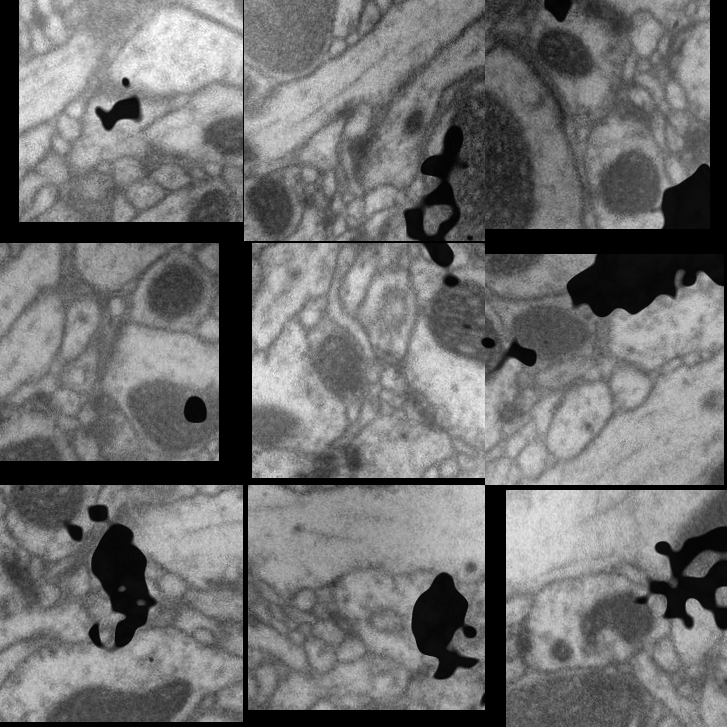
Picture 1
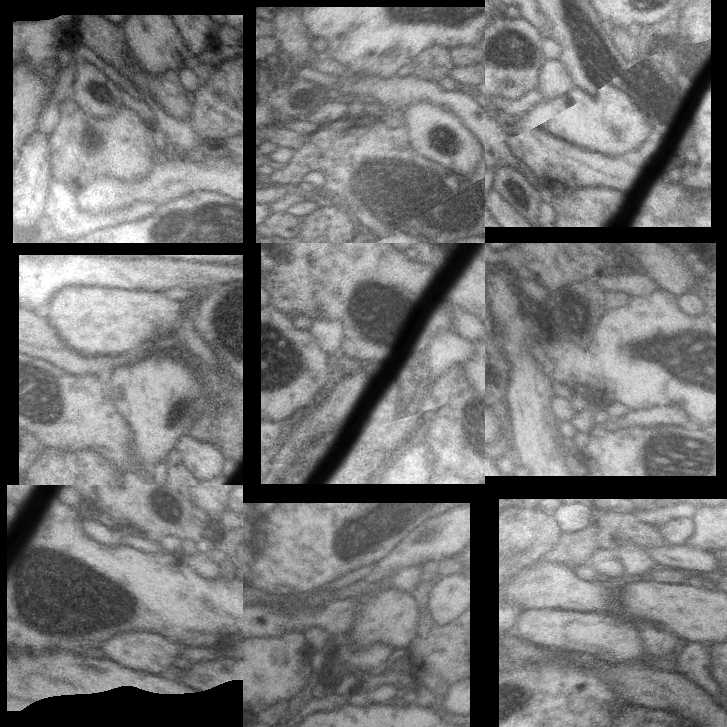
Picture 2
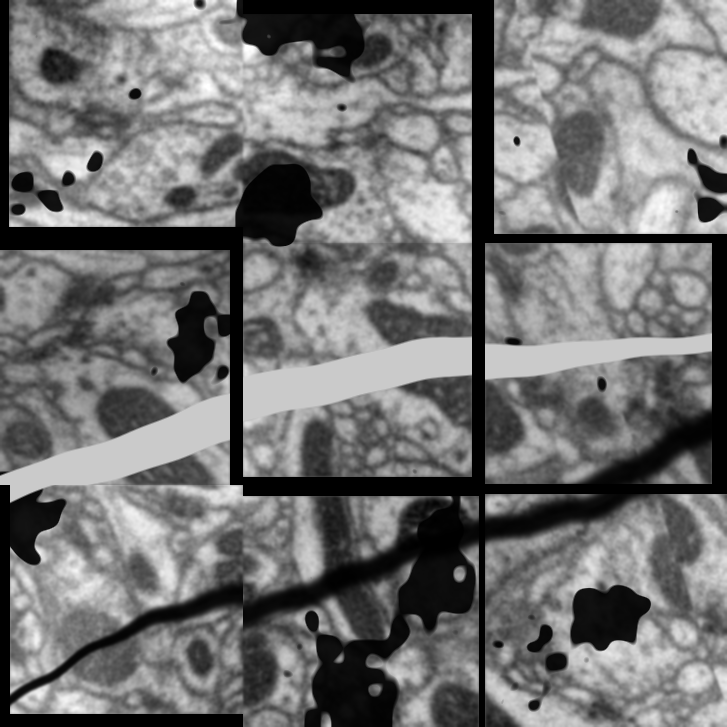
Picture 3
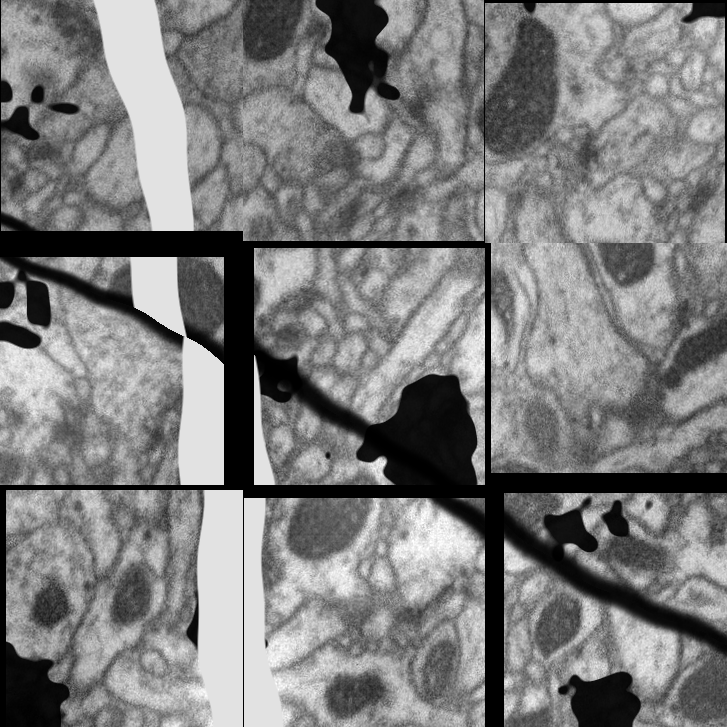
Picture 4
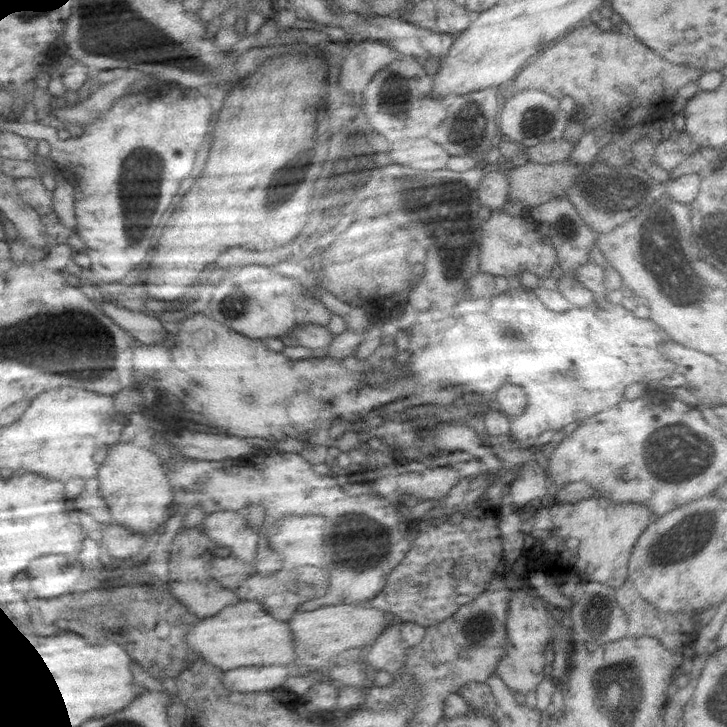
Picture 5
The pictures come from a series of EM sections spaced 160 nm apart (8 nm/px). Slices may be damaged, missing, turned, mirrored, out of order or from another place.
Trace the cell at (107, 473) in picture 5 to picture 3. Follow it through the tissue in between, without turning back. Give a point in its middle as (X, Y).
(626, 264)

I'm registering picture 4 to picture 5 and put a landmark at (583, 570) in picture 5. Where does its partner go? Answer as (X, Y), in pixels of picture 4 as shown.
(58, 466)

